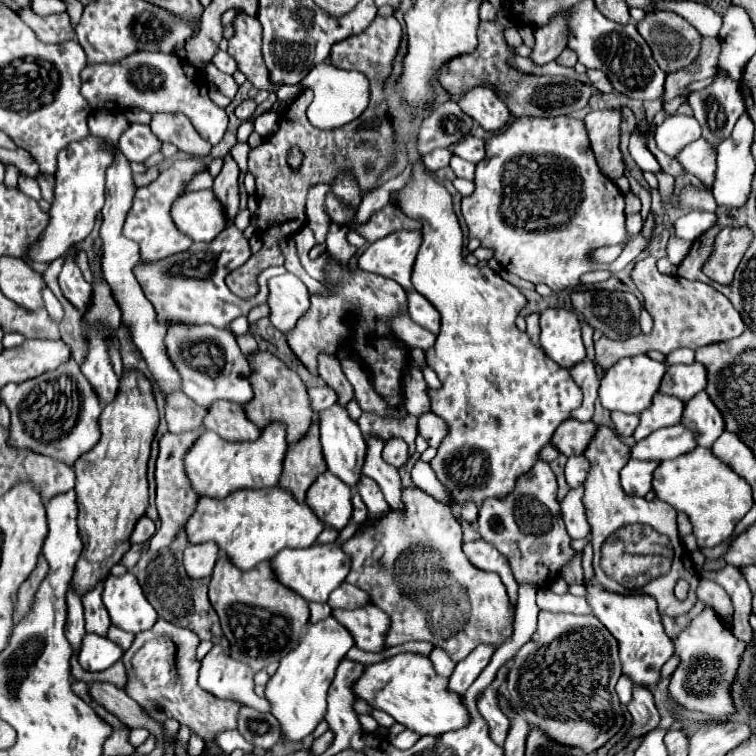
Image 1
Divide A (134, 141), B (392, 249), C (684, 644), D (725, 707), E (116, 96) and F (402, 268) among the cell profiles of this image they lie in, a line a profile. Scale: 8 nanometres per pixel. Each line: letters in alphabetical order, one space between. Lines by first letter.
A
B F
C D
E

